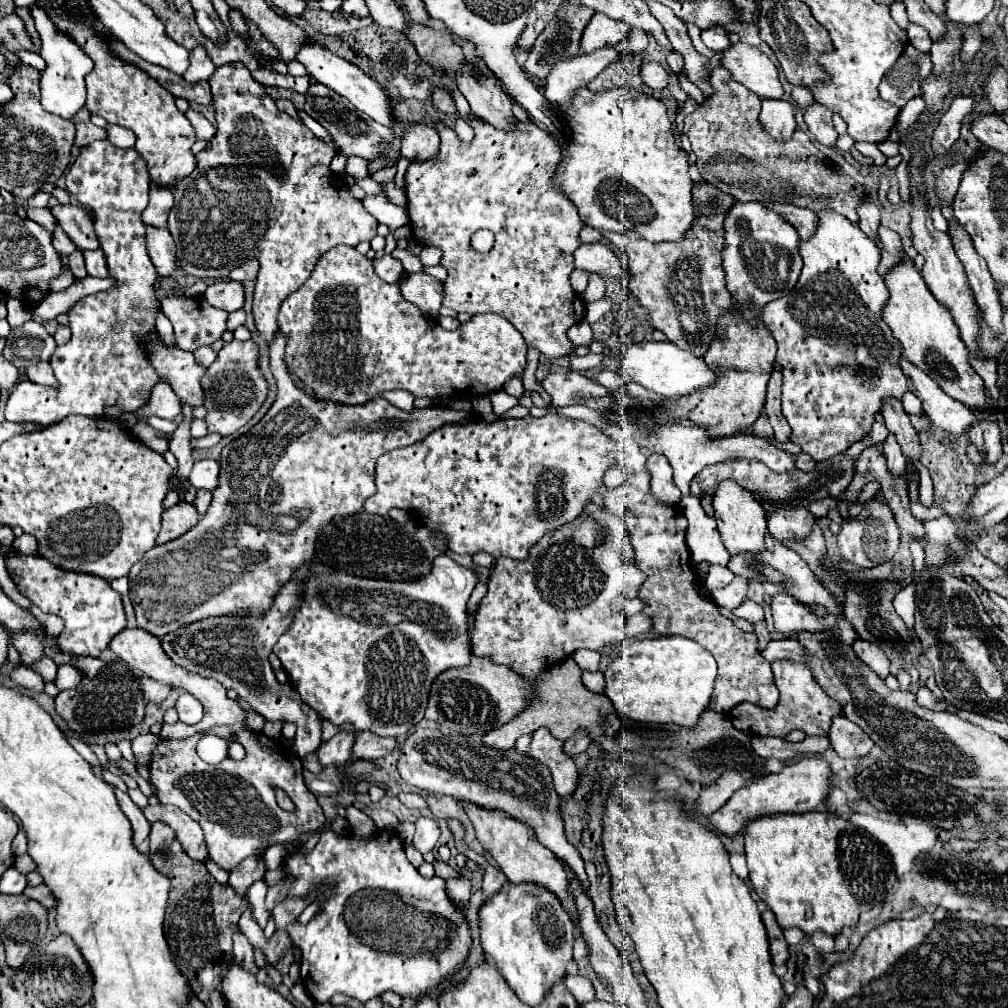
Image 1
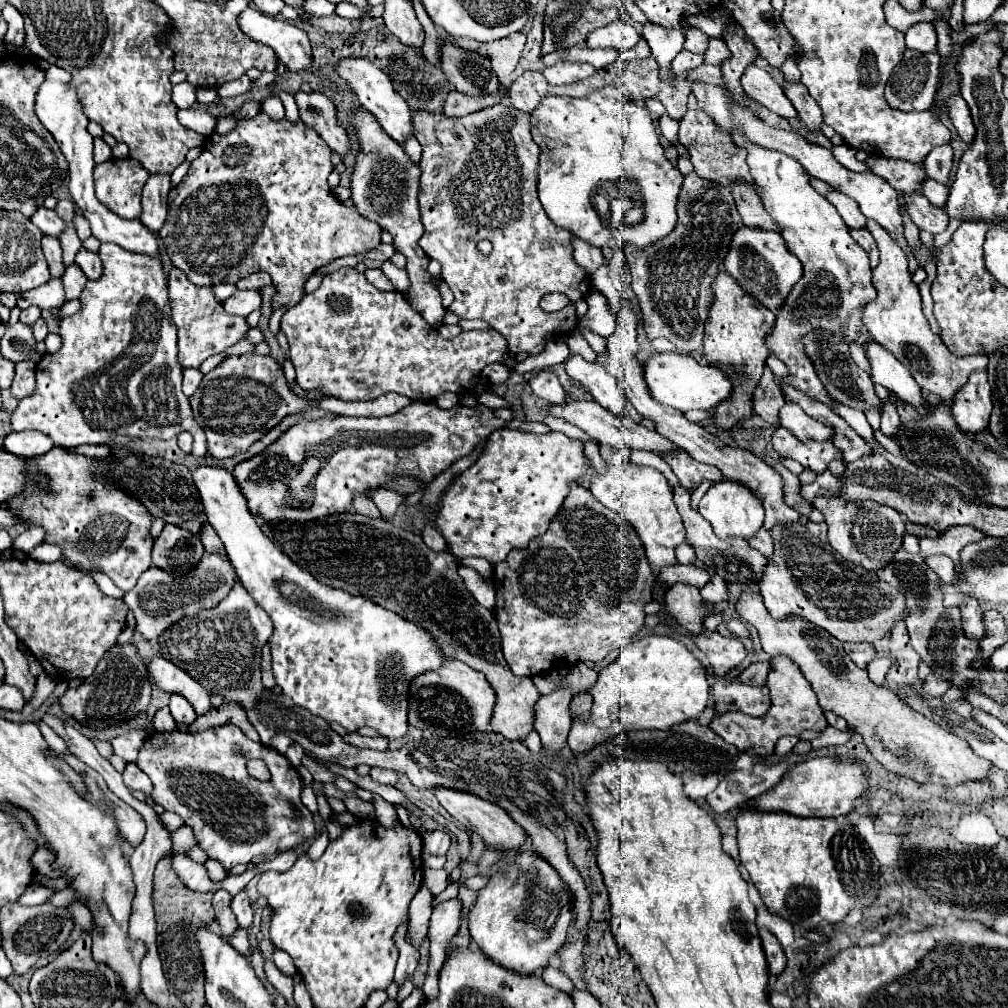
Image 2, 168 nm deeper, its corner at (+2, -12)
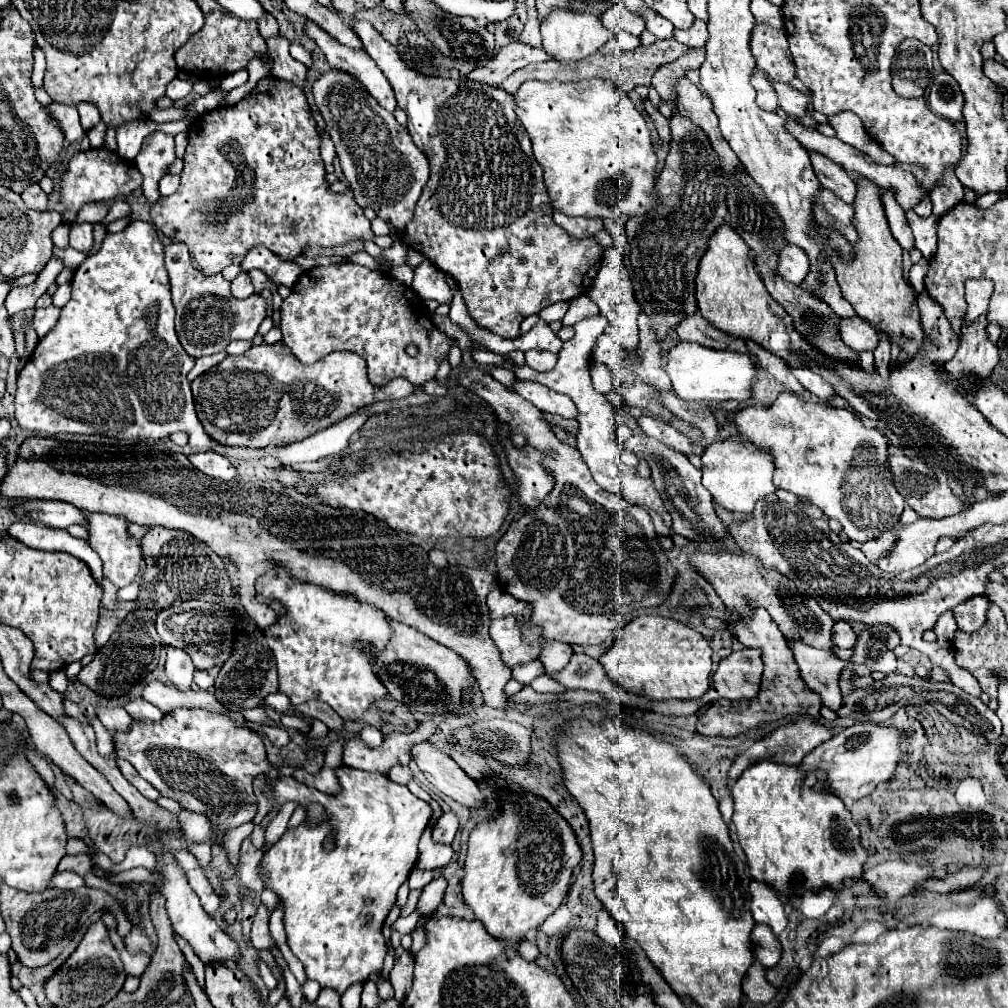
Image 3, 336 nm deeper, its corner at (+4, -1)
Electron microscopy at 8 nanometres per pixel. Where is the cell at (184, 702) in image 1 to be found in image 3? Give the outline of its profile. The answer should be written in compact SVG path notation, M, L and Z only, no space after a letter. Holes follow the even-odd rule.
M166 647L166 675L168 681L176 687L190 687L192 685L192 673L194 673L194 665L190 655L184 649L176 649L176 647Z

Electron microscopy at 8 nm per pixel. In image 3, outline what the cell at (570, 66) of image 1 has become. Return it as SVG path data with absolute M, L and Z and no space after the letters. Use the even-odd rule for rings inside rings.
M554 9L548 13L548 17L542 23L542 47L556 59L556 61L578 61L586 55L592 55L612 37L610 31L600 21L600 15L584 13L584 11L572 11L572 9Z

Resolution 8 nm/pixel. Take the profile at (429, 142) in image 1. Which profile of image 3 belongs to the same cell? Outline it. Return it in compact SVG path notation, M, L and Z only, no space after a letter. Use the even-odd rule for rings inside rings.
M308 19L304 25L304 33L322 49L332 69L340 69L354 75L386 111L394 113L394 109L398 107L394 91L390 91L388 79L364 51L350 51L350 47L342 47L334 37L324 33L322 27Z

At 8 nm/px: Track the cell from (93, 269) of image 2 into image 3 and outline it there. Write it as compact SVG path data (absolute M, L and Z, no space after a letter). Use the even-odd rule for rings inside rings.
M72 223L70 225L70 245L76 251L88 253L92 243L94 243L94 239L92 239L92 225L90 223Z

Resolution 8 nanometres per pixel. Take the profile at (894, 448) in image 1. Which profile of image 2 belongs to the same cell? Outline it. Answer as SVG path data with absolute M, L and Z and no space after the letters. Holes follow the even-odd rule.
M880 384L876 386L876 392L878 392L878 396L882 398L882 404L884 404L880 430L882 430L886 436L894 438L894 434L896 434L898 428L900 428L900 420L898 420L898 414L896 414L896 404L892 404L892 402L888 400L888 390L884 390Z

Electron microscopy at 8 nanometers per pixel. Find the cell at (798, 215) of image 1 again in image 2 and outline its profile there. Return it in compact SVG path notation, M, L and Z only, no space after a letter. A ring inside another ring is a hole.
M738 182L732 186L732 194L736 198L736 208L742 216L742 222L746 226L760 226L764 230L774 230L780 232L780 226L776 224L776 220L766 212L762 200L756 196L756 192L752 190L752 186Z

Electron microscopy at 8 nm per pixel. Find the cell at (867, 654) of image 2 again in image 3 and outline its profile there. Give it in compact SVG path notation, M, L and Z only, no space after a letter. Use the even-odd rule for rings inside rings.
M836 621L834 627L832 627L832 641L834 641L836 647L842 647L842 649L854 647L856 633L854 633L852 625L846 623L846 621Z

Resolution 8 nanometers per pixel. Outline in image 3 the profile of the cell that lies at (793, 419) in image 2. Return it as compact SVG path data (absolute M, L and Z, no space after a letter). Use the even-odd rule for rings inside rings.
M784 389L782 393L778 393L772 405L744 407L736 413L734 421L744 437L750 437L754 443L774 453L774 459L778 461L774 485L798 497L806 497L812 505L822 509L826 517L840 521L844 533L852 541L866 543L868 539L874 539L884 531L890 531L890 527L894 527L894 523L900 521L904 497L894 487L894 475L888 465L888 441L878 429L866 427L862 419L852 411L832 407L826 403L802 401L800 395Z

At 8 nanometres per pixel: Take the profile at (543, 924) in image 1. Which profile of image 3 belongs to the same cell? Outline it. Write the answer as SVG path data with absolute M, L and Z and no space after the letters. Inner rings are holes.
M502 785L496 817L470 831L462 895L490 935L520 941L562 905L572 869L580 861L582 849L572 827L544 797Z

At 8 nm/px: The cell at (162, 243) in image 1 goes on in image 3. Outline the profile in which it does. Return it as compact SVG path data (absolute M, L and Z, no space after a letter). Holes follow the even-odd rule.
M52 103L52 105L48 105L48 111L60 123L60 127L62 127L62 131L64 131L64 135L66 135L68 141L82 139L84 129L80 125L80 117L78 117L78 111L74 107Z

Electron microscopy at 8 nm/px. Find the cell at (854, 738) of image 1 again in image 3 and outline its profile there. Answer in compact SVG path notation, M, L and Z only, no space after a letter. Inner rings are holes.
M788 641L788 647L792 649L804 683L822 697L826 707L838 711L842 707L838 675L844 667L844 661L838 659L832 651L814 649L802 641Z

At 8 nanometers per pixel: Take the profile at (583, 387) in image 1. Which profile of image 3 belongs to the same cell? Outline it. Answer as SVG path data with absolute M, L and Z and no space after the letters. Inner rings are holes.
M530 349L524 353L526 355L526 365L530 365L536 371L548 371L550 367L554 367L556 363L556 355L550 351L542 351L542 349Z

